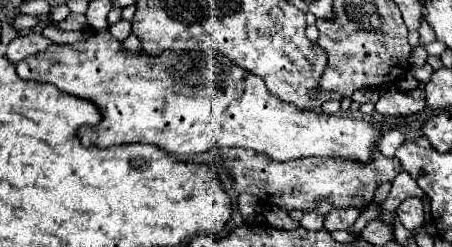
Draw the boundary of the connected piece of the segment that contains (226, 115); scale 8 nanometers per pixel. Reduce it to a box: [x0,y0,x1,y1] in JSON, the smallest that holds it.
[17,30,381,162]

